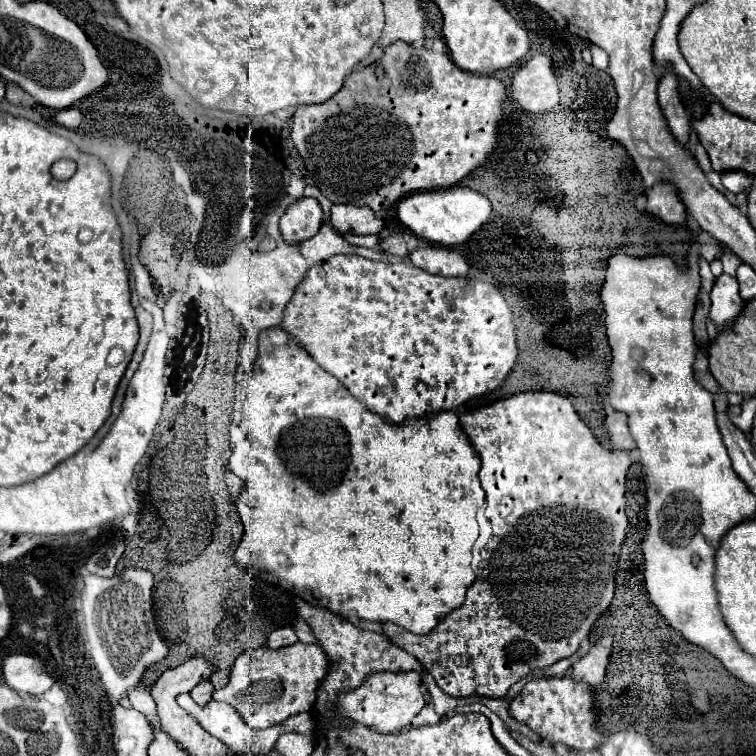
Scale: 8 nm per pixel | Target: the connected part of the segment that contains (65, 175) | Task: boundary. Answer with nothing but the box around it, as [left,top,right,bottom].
[50,159,76,179]

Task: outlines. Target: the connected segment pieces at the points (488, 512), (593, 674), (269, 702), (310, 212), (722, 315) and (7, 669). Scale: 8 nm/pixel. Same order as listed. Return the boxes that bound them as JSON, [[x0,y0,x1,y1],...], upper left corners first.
[[384,391,644,697],[572,643,612,687],[212,643,328,729],[280,199,322,243],[710,273,744,329],[2,653,52,695]]

